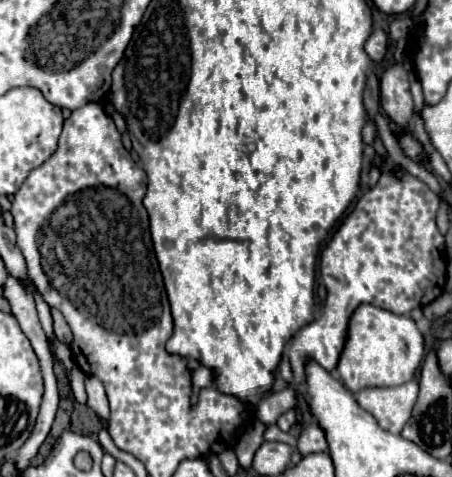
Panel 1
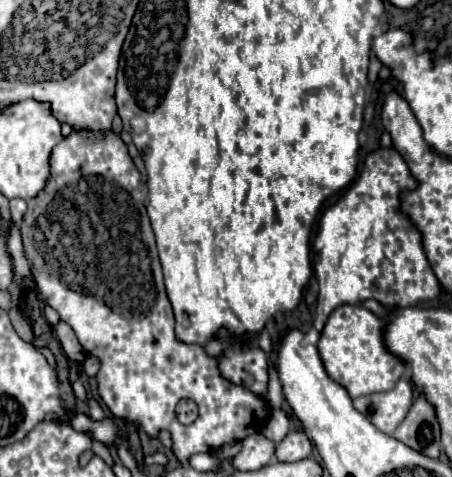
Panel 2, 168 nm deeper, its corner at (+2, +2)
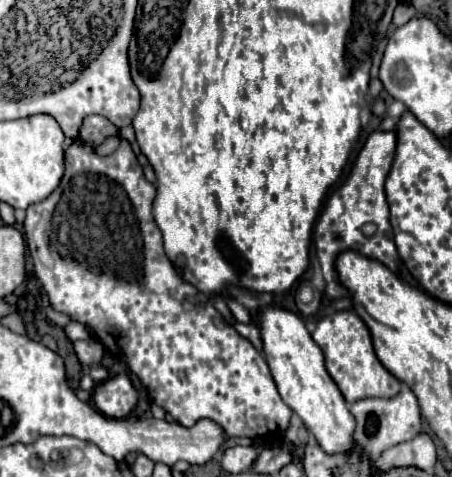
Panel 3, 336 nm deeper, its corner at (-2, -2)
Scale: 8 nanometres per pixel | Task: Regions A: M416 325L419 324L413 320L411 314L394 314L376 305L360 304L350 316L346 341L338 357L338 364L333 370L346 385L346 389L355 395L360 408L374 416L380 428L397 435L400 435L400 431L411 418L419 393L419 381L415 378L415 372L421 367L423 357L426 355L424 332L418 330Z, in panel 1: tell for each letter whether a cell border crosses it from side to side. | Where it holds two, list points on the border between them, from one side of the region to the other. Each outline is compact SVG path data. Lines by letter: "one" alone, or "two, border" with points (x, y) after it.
A: two, border (415, 378), (397, 385), (363, 387), (355, 395)

